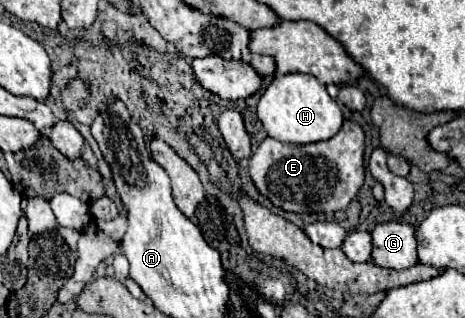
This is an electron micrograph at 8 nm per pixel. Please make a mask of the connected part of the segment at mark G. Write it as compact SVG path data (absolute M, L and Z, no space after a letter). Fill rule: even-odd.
M398 221L376 225L372 231L370 263L386 269L406 269L416 265L414 227Z

